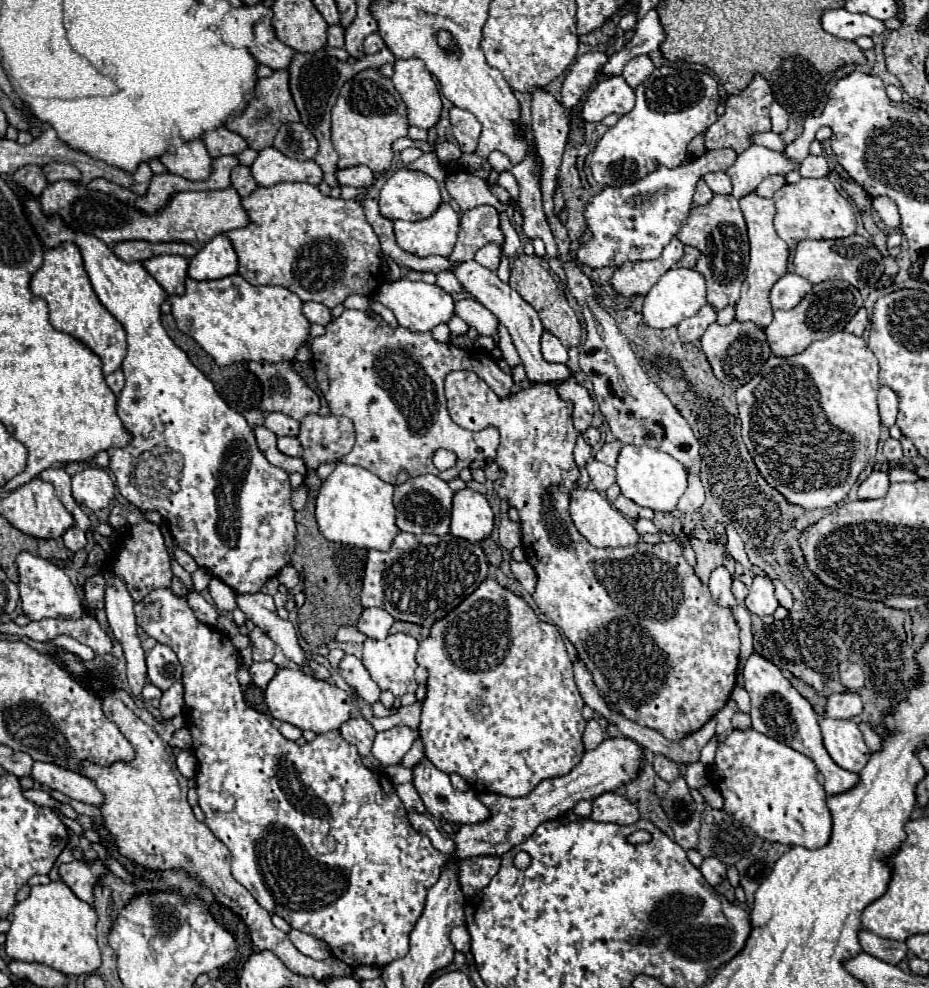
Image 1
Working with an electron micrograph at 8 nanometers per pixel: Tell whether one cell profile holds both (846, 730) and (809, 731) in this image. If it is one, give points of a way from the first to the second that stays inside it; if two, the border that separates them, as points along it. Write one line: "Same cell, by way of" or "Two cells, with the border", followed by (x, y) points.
Two cells, with the border (820, 717), (819, 726), (824, 747), (826, 747), (826, 751), (834, 760), (834, 763), (842, 767), (842, 769), (846, 769), (846, 771), (860, 774)

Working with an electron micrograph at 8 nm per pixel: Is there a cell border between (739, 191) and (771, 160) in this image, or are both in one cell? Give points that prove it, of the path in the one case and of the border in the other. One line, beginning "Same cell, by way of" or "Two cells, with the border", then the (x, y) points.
Same cell, by way of (751, 169)

